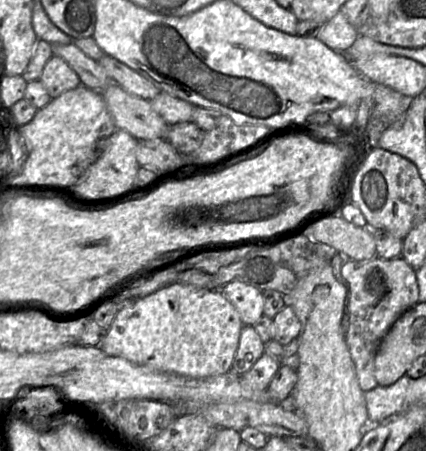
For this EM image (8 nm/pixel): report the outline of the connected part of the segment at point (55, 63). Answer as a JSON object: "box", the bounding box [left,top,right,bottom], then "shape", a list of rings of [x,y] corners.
{"box":[39,55,81,99],"shape":[[[52,55],[47,61],[39,80],[52,99],[81,86],[77,73],[57,55]]]}

